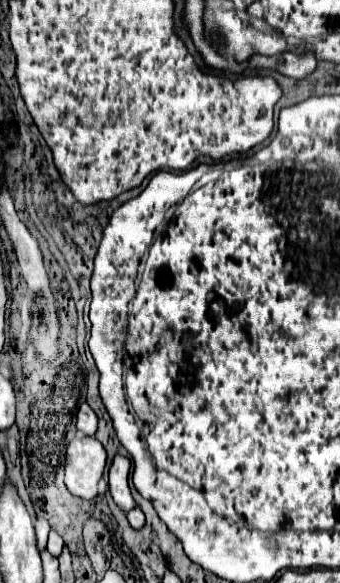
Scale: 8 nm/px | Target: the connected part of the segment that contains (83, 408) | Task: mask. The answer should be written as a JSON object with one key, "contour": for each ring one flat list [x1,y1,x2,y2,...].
{"contour":[[81,404,77,410,77,430,85,436,93,436,97,432,97,414,87,404]]}

